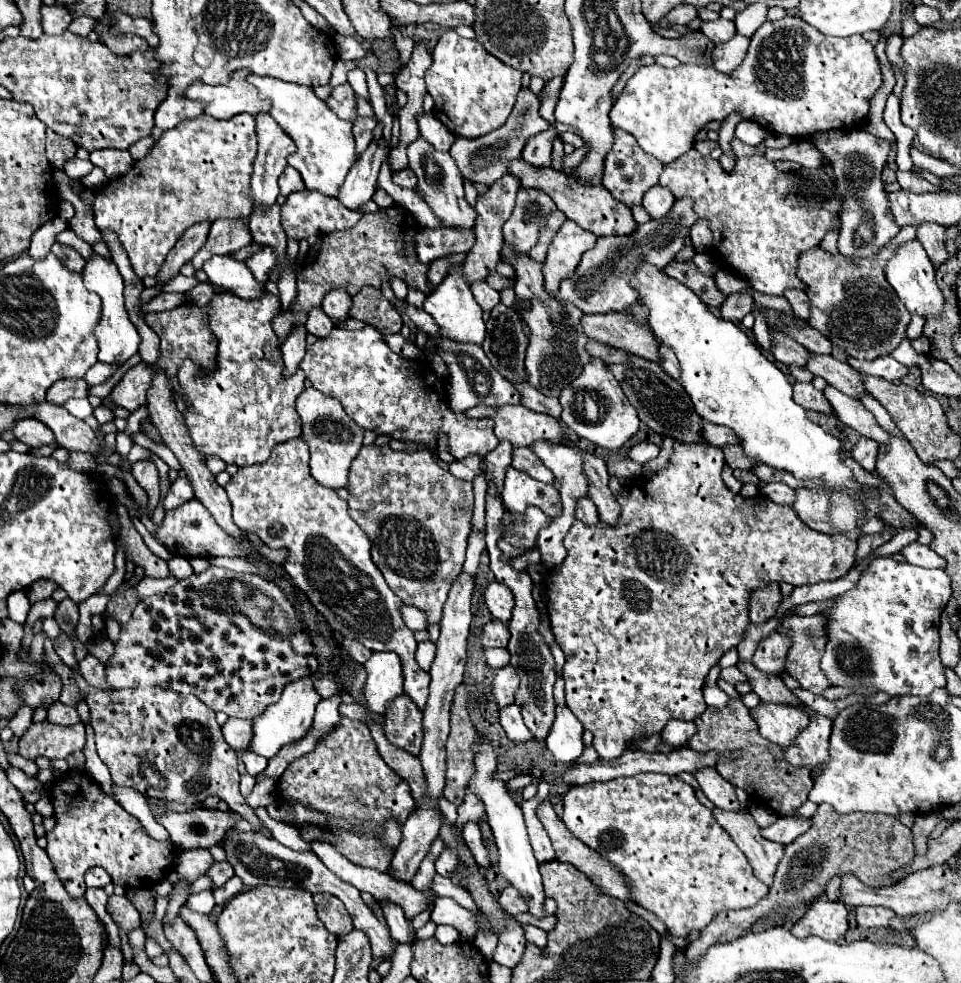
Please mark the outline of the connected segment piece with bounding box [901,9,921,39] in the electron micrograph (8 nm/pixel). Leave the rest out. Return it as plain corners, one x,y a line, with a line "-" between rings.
911,9
907,13
903,13
903,31
901,31
901,37
903,39
909,39
913,37
921,27
915,23
915,19
911,17

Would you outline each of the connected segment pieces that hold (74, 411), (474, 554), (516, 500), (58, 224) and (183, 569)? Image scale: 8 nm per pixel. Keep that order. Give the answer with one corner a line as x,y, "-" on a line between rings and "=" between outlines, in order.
87,397
69,399
69,401
65,403
65,409
67,409
71,415
75,415
77,419
87,419
89,415
93,415
93,407
91,407
91,403
89,403
=
475,529
469,535
469,545
467,545
467,559
465,559
465,569
467,573
475,575
477,565
479,565
479,557
485,551
485,531
483,529
=
513,467
507,469
501,499
507,507
507,511
513,515
525,513
525,509
531,505
543,509
543,513
549,515
551,519
555,519
563,513
561,495
553,485
539,483
533,477
529,477
527,473
521,473
=
55,217
53,221
45,223
31,239
31,247
29,247
29,255
35,257
35,259
43,259
49,251
51,251
51,245
55,243
55,235
69,229
69,221
65,221
63,217
=
171,557
169,559
169,571
177,579
187,579
189,575
193,575
193,567
189,565
189,561
185,557

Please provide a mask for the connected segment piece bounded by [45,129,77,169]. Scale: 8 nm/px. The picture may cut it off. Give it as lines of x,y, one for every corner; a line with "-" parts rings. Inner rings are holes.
51,129
47,131
47,159
55,169
61,169
63,163
71,157
75,157
77,147
71,145
71,141
67,141
65,137
59,137
57,133
51,133

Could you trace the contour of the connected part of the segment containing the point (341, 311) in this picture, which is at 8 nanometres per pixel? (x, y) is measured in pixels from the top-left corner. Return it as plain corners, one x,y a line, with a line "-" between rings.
335,287
325,295
321,307
323,307
325,313
329,313
333,317
333,323
347,319
347,313
349,313
349,307
351,307
351,295
345,293
345,289

